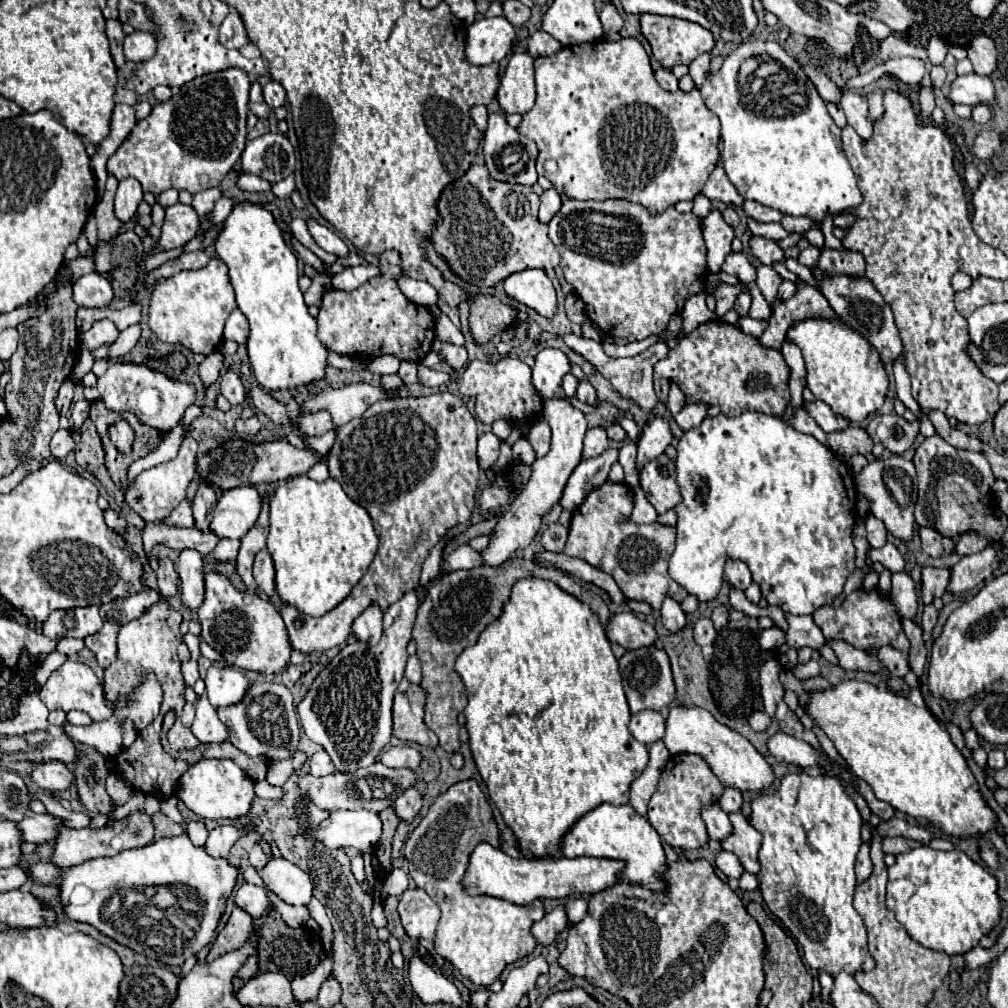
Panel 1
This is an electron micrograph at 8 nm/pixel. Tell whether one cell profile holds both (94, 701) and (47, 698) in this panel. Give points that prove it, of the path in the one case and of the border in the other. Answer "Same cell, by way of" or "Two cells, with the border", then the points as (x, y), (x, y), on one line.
Same cell, by way of (72, 695)

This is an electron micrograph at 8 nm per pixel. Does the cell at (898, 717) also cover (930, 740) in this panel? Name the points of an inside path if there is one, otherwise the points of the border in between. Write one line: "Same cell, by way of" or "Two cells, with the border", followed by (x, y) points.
Same cell, by way of (914, 731)

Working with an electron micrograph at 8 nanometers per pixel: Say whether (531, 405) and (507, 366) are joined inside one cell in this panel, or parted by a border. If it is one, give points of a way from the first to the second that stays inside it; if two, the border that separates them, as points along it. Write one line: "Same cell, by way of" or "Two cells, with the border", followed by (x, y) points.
Same cell, by way of (530, 403), (517, 386)

